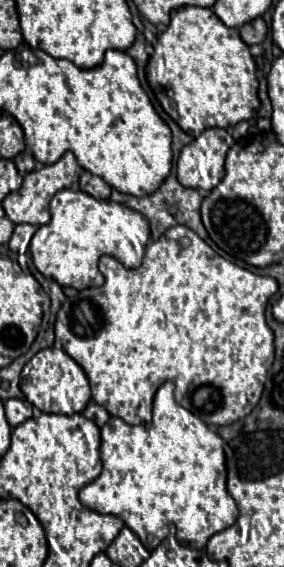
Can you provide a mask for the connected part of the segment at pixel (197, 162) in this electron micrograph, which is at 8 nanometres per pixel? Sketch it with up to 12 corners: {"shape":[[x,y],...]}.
{"shape":[[204,130],[180,152],[178,182],[212,190],[232,136]]}

